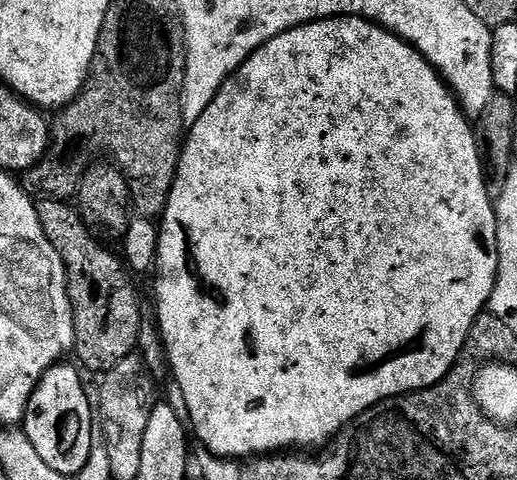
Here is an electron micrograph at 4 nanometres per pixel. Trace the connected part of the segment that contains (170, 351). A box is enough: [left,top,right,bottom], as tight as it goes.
[153,17,499,460]

